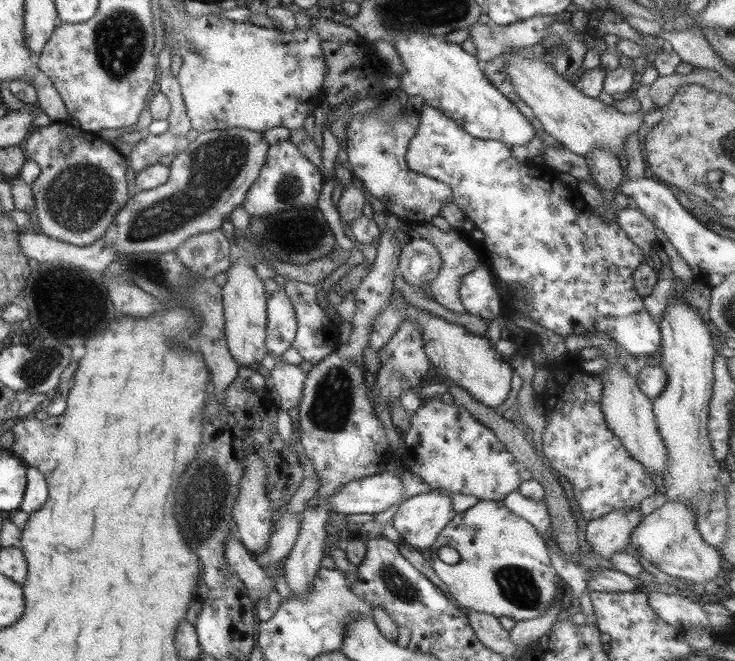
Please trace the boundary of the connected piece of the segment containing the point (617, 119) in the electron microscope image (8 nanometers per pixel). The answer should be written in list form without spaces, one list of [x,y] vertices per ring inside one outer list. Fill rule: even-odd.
[[[511,57],[501,70],[511,80],[514,91],[533,111],[541,123],[541,129],[555,138],[563,148],[584,157],[592,150],[606,150],[611,156],[624,163],[624,144],[627,136],[637,133],[642,116],[639,113],[623,114],[612,105],[604,104],[579,92],[571,80],[565,80],[545,63],[525,57]]]

